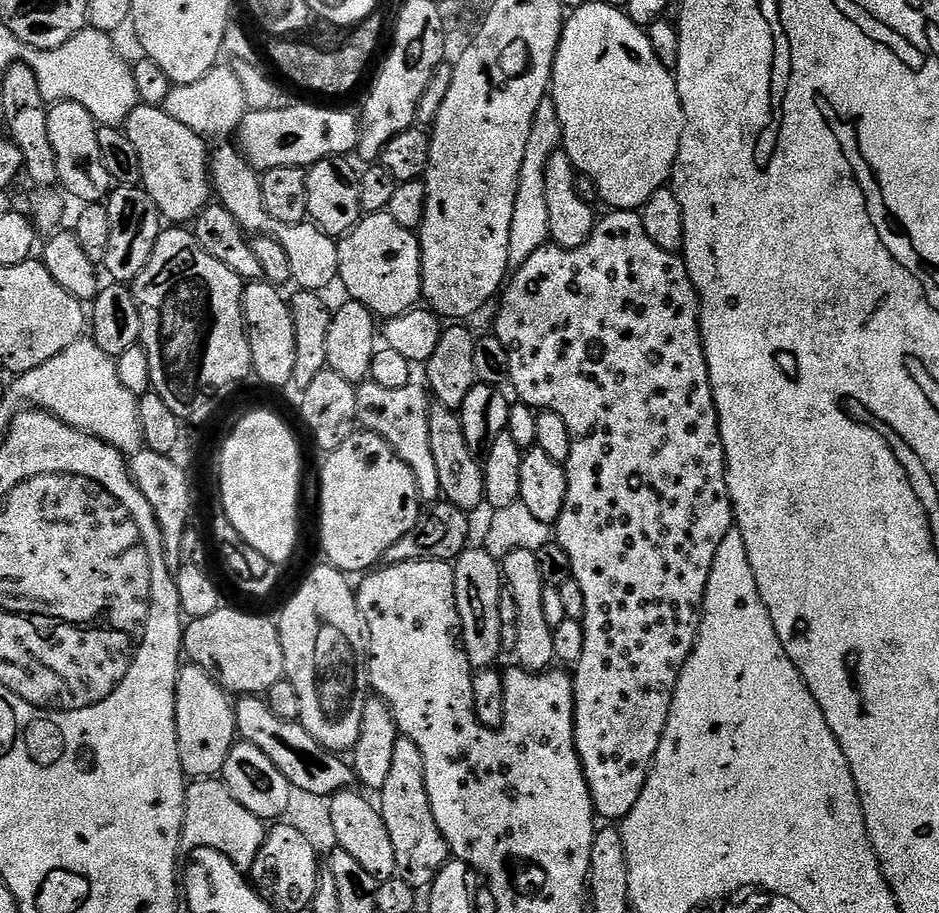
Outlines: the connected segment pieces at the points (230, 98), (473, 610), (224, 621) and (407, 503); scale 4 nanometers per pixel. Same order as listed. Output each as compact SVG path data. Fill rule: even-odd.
M232 66L214 67L198 78L198 82L173 86L162 107L166 114L170 114L170 118L182 122L182 126L190 126L194 134L203 136L208 142L220 140L231 132L232 135L239 133L242 118L249 111L246 94L242 94L242 82L238 82L238 74Z
M469 547L460 553L454 564L456 577L456 605L460 615L460 634L464 653L473 669L493 667L496 659L502 656L502 614L500 613L500 593L502 591L502 568L498 560L483 547Z
M221 606L206 618L189 619L184 625L182 652L229 694L244 692L240 694L252 698L268 693L275 683L285 679L279 627L264 616L251 616L236 608Z
M353 432L342 446L338 446L338 450L327 453L325 460L328 461L320 472L320 544L328 559L325 561L345 574L367 573L383 561L386 550L390 550L394 542L398 542L420 521L422 501L416 479L410 466L406 466L406 462L396 456L396 451L373 432Z

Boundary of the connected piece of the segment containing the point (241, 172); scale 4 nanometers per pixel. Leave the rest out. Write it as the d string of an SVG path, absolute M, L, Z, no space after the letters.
M239 147L220 148L211 153L210 175L214 196L219 203L224 205L230 214L234 214L236 223L248 234L263 234L279 240L285 248L290 262L292 279L305 292L323 293L333 283L337 283L340 271L338 270L337 241L333 237L321 232L315 224L305 222L303 224L279 224L264 208L264 204L258 199L260 195L260 176L248 167L247 160L240 154Z

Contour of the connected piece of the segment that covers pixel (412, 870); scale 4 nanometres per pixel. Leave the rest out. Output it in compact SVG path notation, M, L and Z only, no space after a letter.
M397 739L390 775L386 778L386 786L379 789L378 796L380 817L386 822L386 830L390 830L390 842L394 842L396 876L417 890L431 888L436 875L448 863L450 853L442 830L438 830L438 822L434 822L426 790L424 755L418 746L414 746L414 742Z

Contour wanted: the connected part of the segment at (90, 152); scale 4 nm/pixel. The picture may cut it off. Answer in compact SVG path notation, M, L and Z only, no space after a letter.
M58 102L48 110L50 146L54 146L54 162L58 162L58 184L69 197L80 200L81 205L107 201L114 185L98 151L98 127L95 118L78 106L78 102Z

